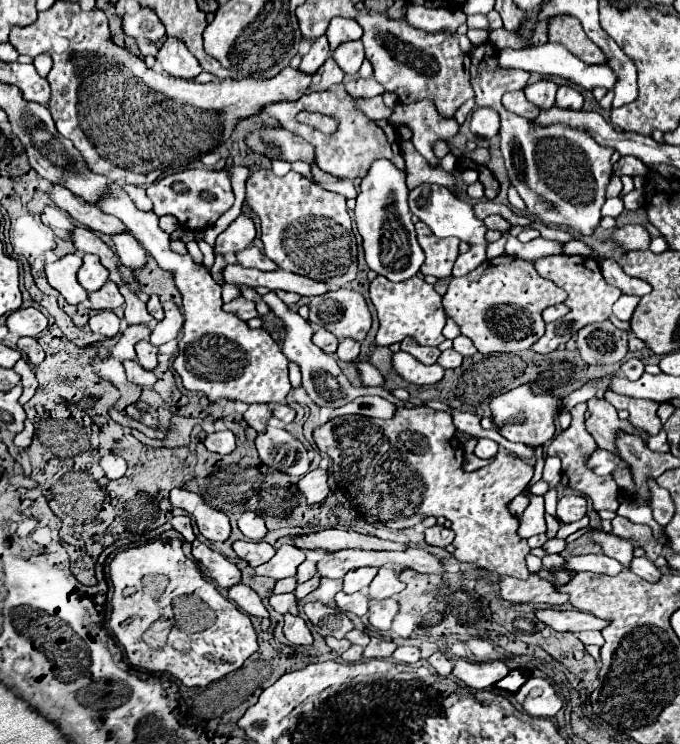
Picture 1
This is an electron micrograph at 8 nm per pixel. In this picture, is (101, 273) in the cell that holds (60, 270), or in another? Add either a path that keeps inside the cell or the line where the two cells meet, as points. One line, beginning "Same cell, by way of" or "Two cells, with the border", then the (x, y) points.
Two cells, with the border (81, 254), (82, 265), (78, 272), (78, 280), (79, 283), (83, 286), (83, 289), (85, 289), (85, 291), (88, 291), (88, 293)

